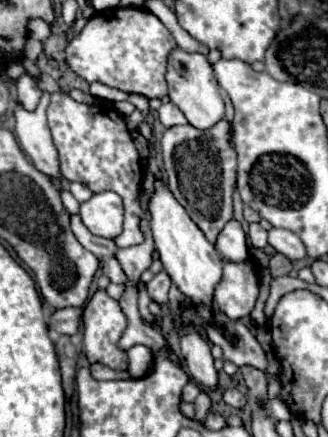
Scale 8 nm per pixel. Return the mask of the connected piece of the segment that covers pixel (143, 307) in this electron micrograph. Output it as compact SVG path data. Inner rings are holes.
M143 287L139 291L139 299L138 299L138 305L139 305L139 312L142 318L147 321L150 324L153 324L154 317L150 313L148 306L151 302L146 287Z

